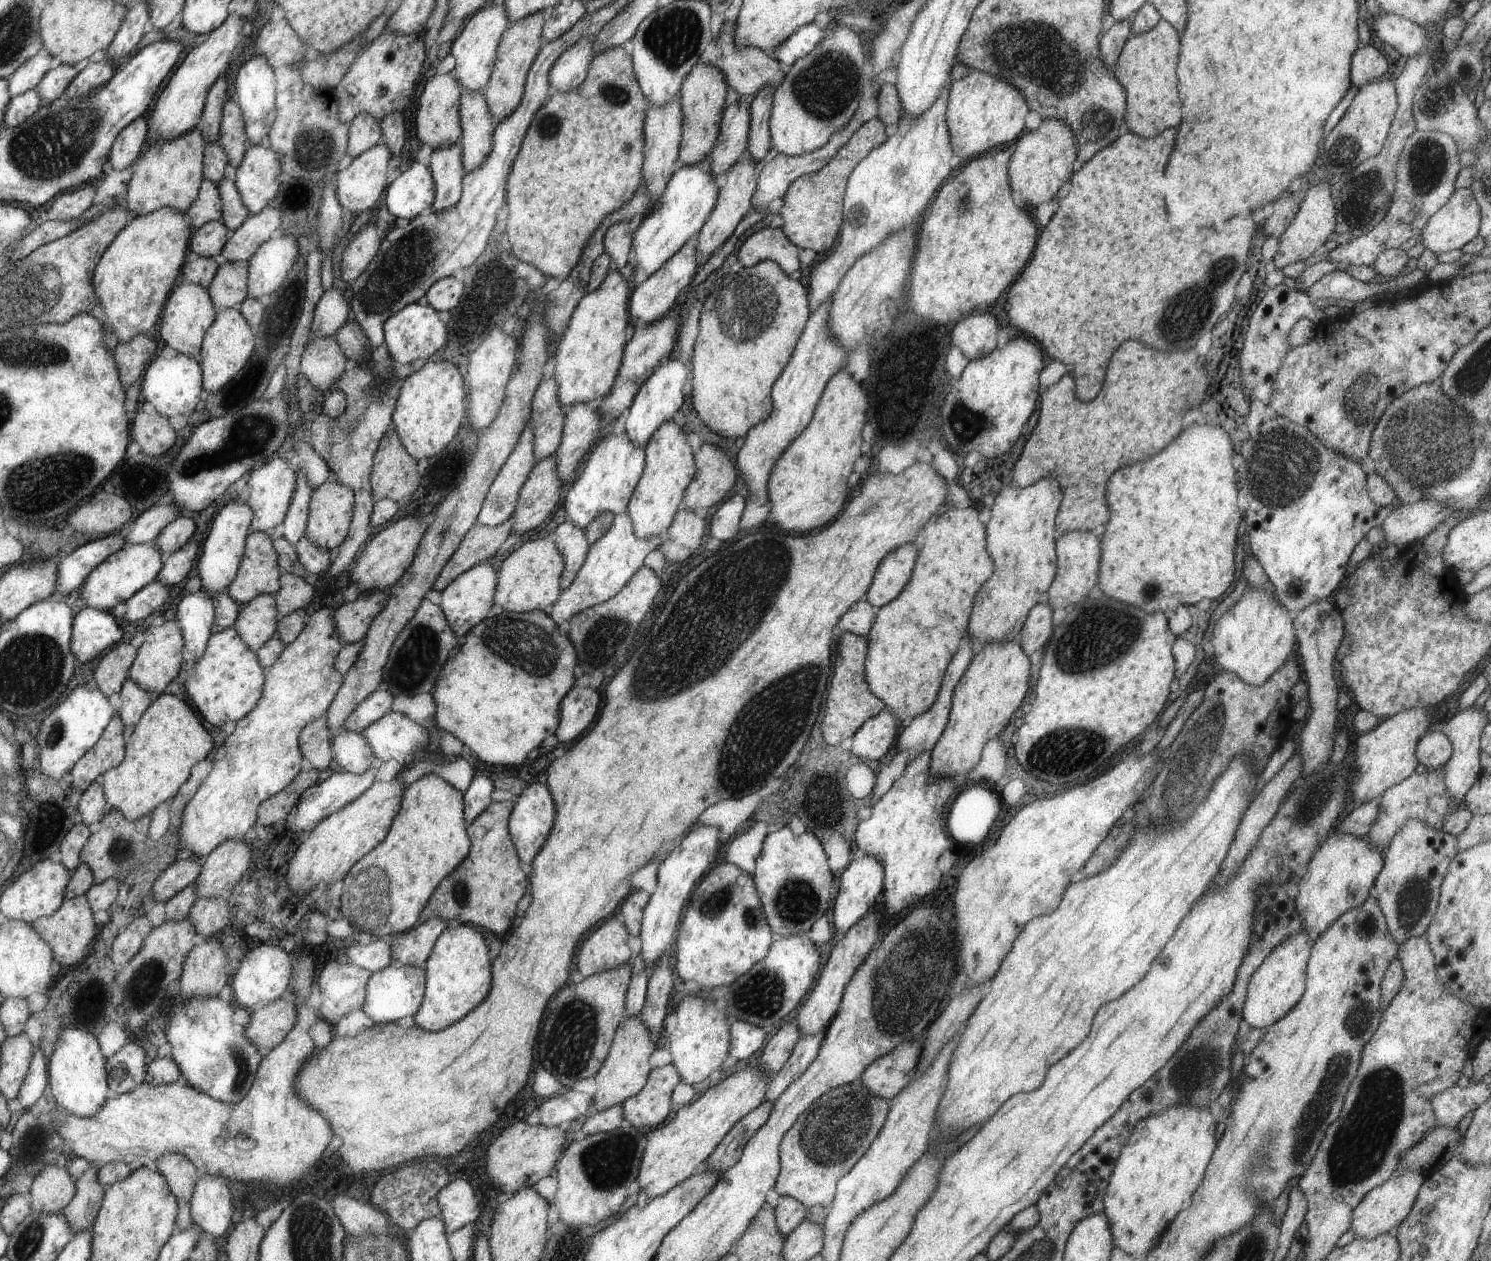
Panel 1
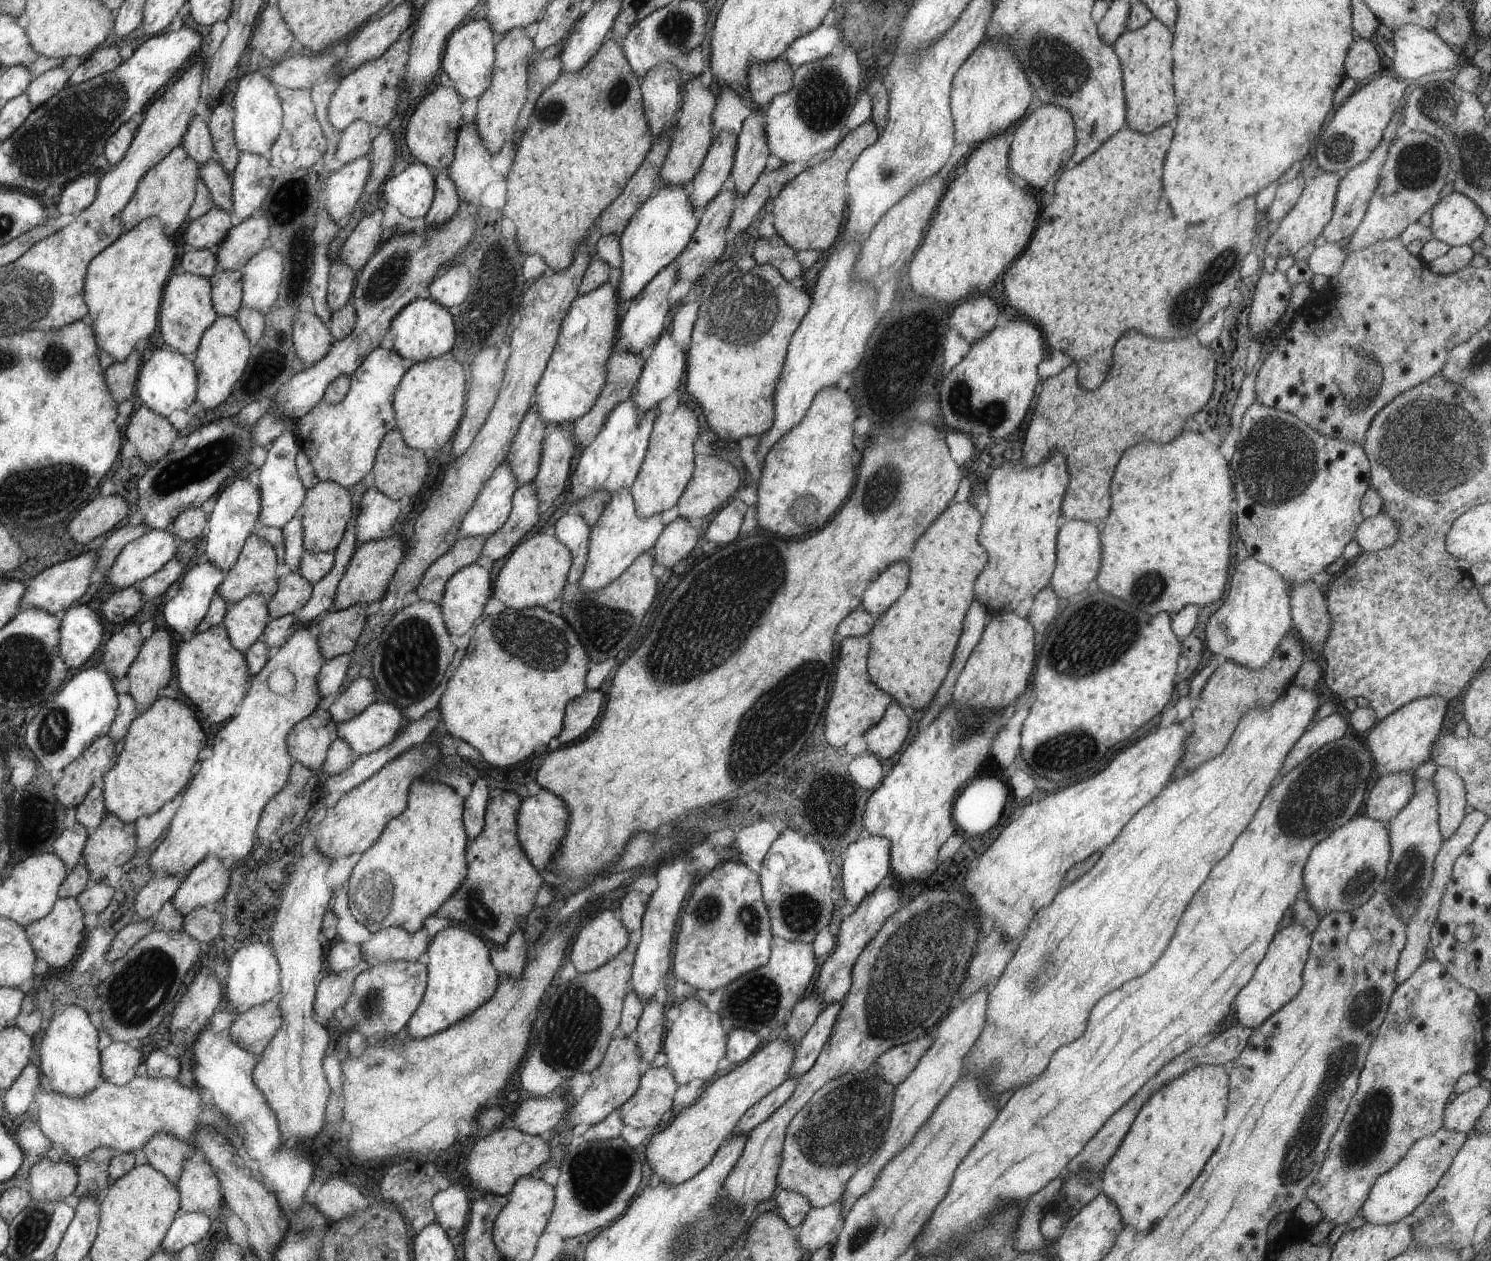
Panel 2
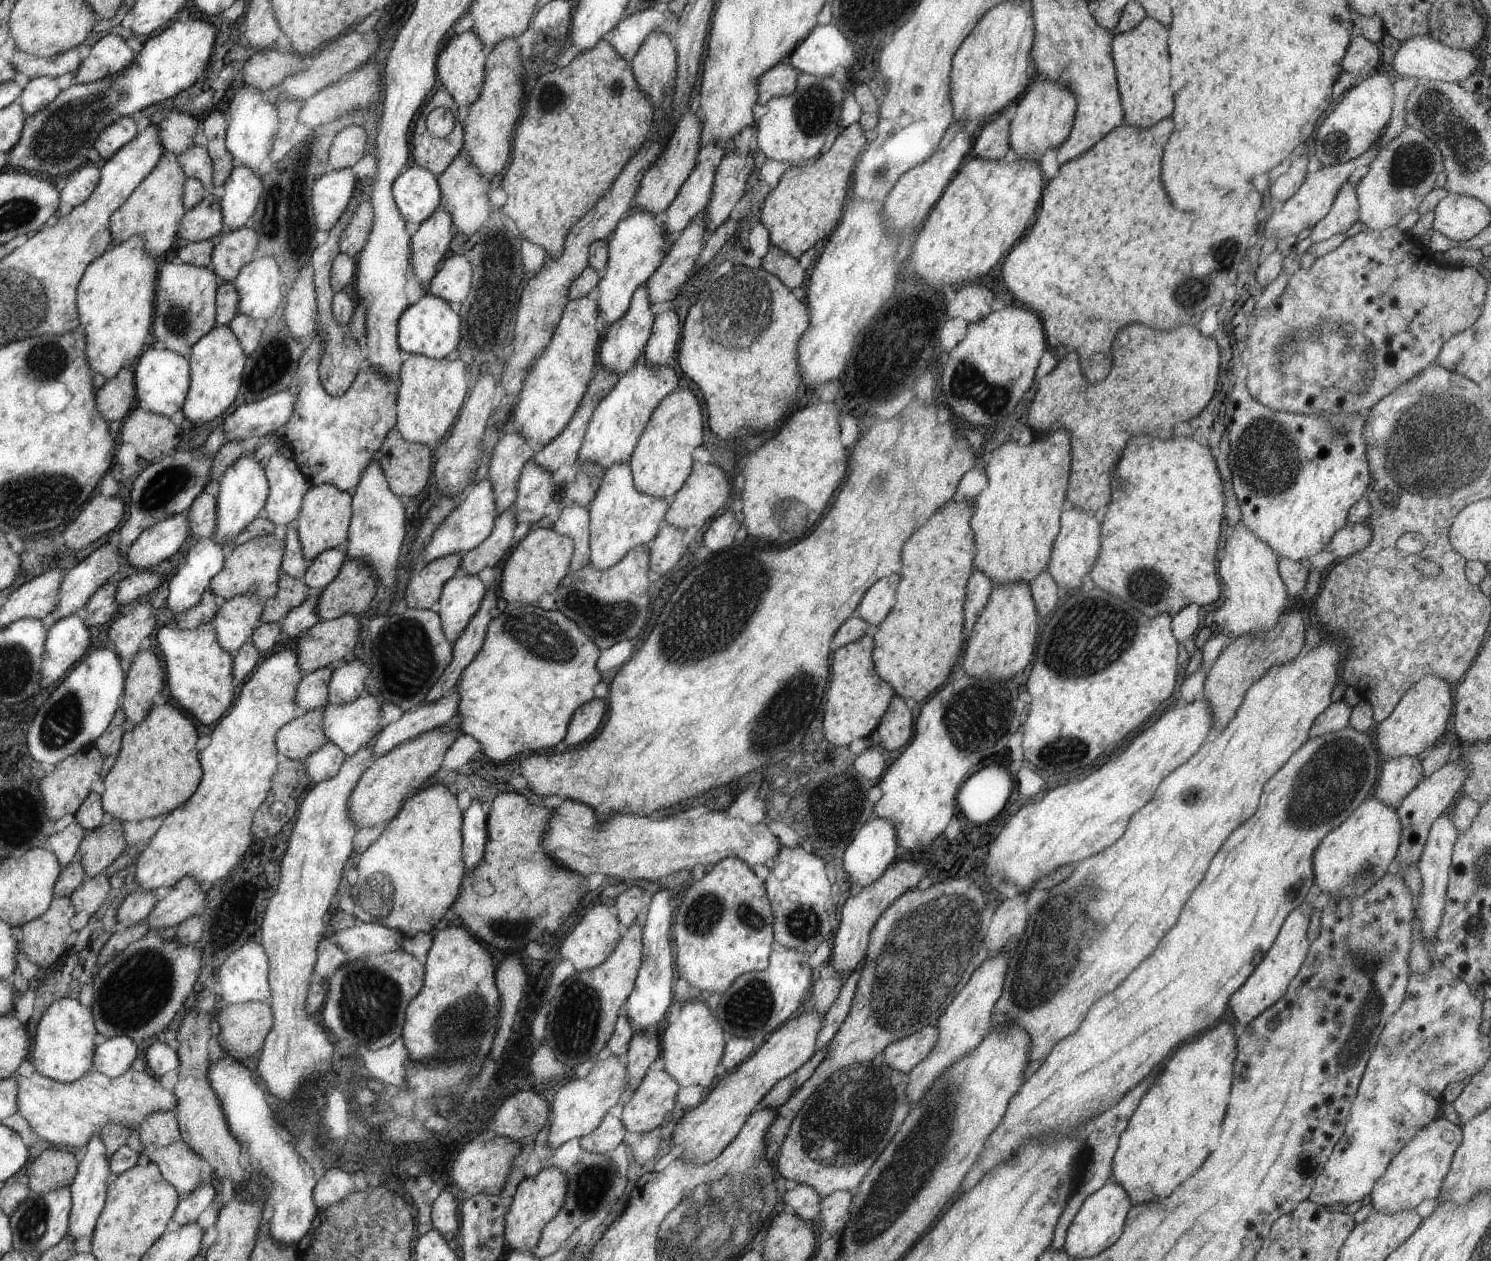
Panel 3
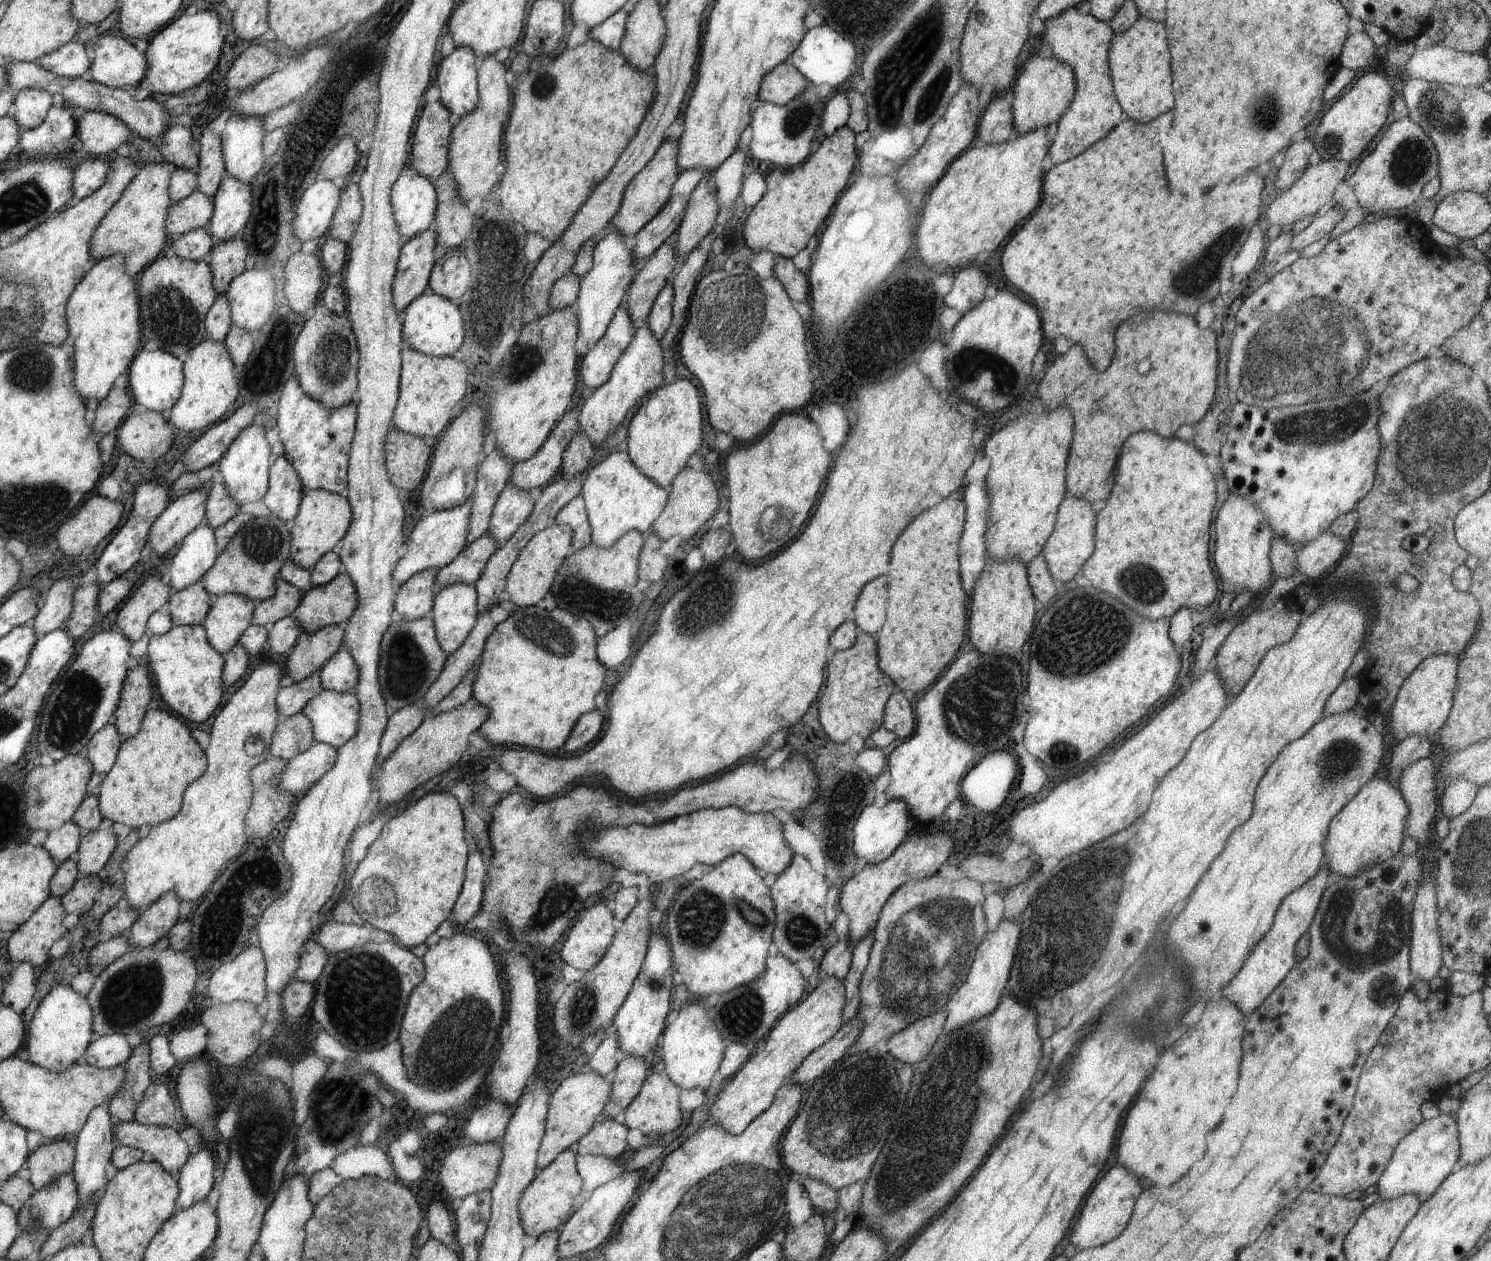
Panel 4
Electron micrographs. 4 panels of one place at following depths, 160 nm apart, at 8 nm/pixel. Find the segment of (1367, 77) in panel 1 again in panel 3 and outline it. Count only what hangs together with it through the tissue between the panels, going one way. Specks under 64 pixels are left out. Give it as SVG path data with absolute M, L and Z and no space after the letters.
M1366 37L1352 38L1340 66L1353 75L1368 76L1380 62L1378 50L1377 45L1366 40Z

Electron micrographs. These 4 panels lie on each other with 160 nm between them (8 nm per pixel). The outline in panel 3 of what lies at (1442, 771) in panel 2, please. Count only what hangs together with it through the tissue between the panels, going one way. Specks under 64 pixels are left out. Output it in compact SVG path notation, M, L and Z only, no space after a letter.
M1450 811L1442 813L1433 823L1429 830L1429 835L1418 864L1419 872L1423 880L1423 890L1419 903L1417 904L1417 917L1421 922L1421 929L1425 936L1427 949L1431 947L1431 940L1435 939L1438 927L1440 926L1442 915L1444 914L1447 886L1451 870L1451 858L1453 848L1460 833L1454 826Z

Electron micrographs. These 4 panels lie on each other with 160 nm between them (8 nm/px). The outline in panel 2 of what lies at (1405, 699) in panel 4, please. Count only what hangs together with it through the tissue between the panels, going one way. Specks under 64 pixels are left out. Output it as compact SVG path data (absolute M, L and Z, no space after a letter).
M1442 697L1418 699L1377 721L1366 736L1366 746L1373 760L1374 778L1390 773L1413 774L1422 763L1431 758L1431 748L1440 735L1447 703Z

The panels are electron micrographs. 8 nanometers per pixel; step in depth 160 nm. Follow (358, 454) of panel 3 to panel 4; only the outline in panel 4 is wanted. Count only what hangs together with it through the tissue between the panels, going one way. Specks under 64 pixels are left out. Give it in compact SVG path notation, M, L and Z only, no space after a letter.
M295 372L286 382L278 404L274 438L284 444L284 456L297 469L305 490L324 489L346 497L349 489L347 470L350 449L357 425L357 402L340 408L328 408L302 388Z

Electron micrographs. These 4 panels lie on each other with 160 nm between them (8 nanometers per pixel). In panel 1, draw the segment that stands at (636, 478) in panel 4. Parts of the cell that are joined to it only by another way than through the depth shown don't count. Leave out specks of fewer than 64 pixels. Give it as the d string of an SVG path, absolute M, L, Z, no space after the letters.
M626 513L616 515L610 530L590 545L582 568L577 572L573 583L561 592L560 598L553 604L553 612L549 616L557 622L569 622L582 611L590 607L596 607L597 604L607 601L614 595L617 595L630 579L644 567L646 556L661 546L663 536L640 538L633 531L633 521Z

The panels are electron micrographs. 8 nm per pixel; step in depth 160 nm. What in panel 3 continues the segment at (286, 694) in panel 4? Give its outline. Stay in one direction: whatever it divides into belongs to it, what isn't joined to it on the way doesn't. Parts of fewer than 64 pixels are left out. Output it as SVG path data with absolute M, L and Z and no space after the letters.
M335 662L306 673L297 688L297 705L300 709L309 711L327 706L327 688L334 671L340 666L342 662Z

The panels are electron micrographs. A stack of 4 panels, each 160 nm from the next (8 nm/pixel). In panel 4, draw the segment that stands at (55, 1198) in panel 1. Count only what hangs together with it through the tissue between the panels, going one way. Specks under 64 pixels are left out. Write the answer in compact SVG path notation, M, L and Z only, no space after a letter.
M71 1139L52 1141L38 1147L30 1155L29 1181L37 1191L54 1182L59 1176L72 1172L75 1163L75 1150Z

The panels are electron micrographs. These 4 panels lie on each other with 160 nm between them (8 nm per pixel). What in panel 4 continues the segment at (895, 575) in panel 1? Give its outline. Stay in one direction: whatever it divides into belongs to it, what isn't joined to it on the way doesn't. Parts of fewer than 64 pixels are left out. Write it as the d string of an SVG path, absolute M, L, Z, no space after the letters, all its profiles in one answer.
M880 576L864 586L854 608L854 622L860 630L874 634L884 626L888 606L886 576Z

